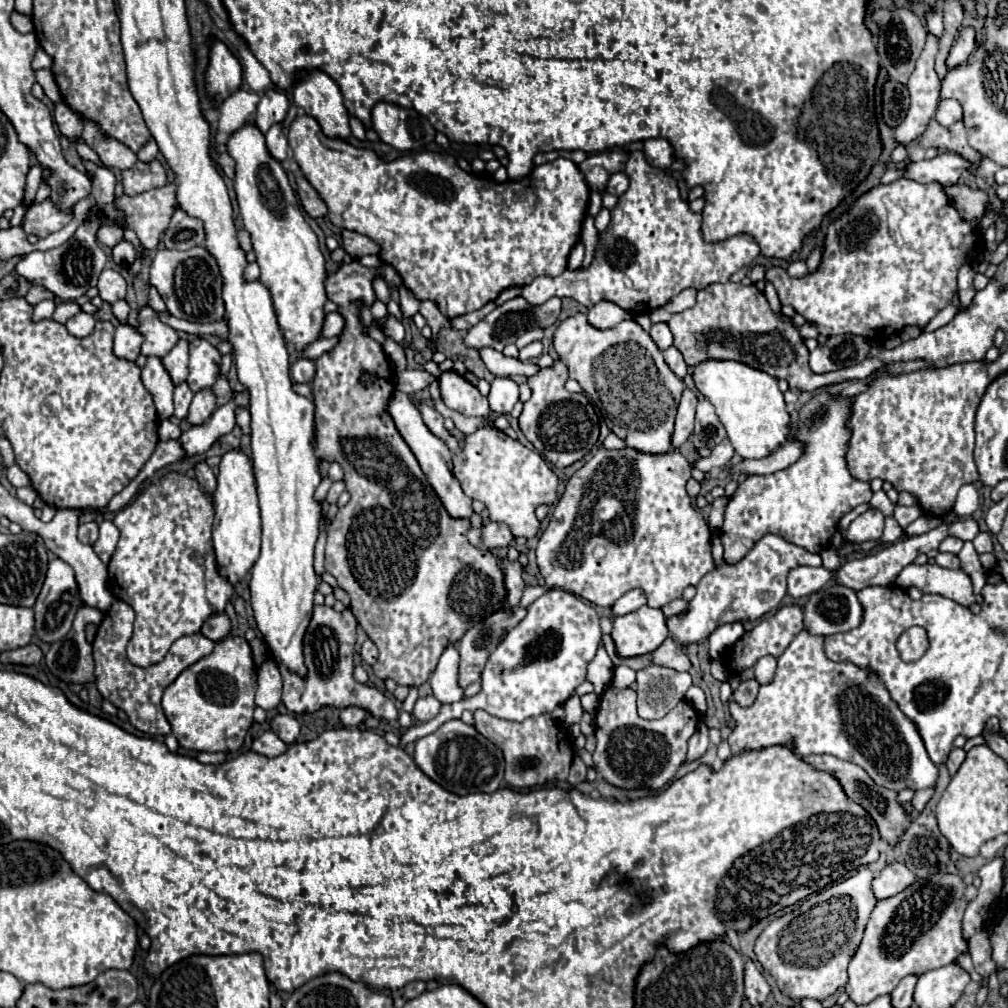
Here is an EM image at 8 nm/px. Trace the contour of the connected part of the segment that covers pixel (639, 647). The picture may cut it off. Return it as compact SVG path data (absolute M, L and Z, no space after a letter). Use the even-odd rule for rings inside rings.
M648 605L638 611L614 617L612 639L620 657L636 657L652 653L668 637L666 617L662 609L652 609Z

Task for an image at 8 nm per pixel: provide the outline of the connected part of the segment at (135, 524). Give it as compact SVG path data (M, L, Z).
M174 471L152 479L150 485L140 491L132 503L128 503L114 515L112 523L120 531L120 541L108 563L108 589L114 597L130 603L136 613L134 633L126 649L130 663L138 667L150 667L154 663L160 663L164 659L164 653L176 639L198 633L202 623L210 615L224 613L224 607L234 593L234 587L218 575L212 547L212 521L212 495L202 491L196 479Z

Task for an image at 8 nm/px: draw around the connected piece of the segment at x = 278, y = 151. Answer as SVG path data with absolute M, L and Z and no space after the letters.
M282 123L270 127L270 131L266 133L266 145L268 145L268 151L270 151L270 155L272 155L274 159L278 159L278 161L284 161L284 159L286 159L288 139L286 139L286 135L282 133Z

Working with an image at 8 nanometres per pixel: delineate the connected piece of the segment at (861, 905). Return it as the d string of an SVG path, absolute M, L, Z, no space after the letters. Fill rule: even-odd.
M860 867L852 877L844 879L842 883L834 883L826 887L824 891L802 901L796 911L770 921L770 925L758 937L754 947L756 957L762 963L762 967L772 975L772 979L776 981L784 997L794 997L794 999L810 997L810 999L822 1001L830 997L836 989L846 985L848 981L846 967L862 941L862 933L866 929L868 917L876 905L876 897L872 893L872 879L874 879L874 873L868 867Z

